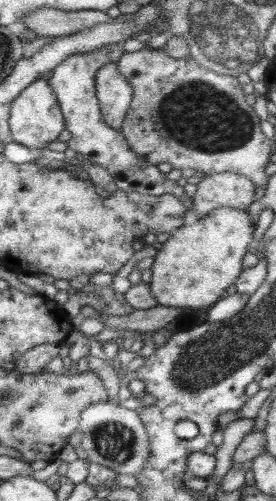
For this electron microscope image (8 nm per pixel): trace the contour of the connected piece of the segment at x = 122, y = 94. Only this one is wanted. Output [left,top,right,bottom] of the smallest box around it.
[94,62,133,132]

